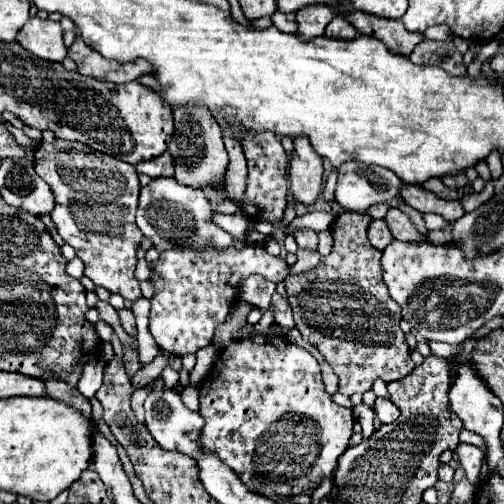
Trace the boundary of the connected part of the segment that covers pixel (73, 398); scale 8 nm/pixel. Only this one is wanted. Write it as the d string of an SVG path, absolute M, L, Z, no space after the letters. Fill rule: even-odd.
M43 378L45 382L45 388L47 388L47 396L49 398L55 398L55 400L63 400L67 404L71 404L73 408L81 410L81 414L85 416L91 416L91 404L85 396L81 396L77 392L77 388L71 388L69 384L61 382L59 378Z

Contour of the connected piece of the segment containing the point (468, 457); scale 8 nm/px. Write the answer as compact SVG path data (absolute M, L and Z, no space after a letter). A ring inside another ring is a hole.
M459 444L457 446L457 458L459 458L459 464L463 466L467 478L471 484L477 484L477 478L479 478L479 472L481 472L481 464L483 464L483 458L485 458L485 452L477 446L469 446L469 444Z

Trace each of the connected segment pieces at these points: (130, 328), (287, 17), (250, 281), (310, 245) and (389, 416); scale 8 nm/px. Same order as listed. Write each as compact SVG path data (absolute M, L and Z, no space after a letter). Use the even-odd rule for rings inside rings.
M121 308L121 310L117 310L117 314L119 314L119 320L121 320L123 330L127 330L129 336L137 336L137 328L135 328L135 316L133 316L133 312L131 312L129 308Z
M279 10L271 16L273 20L273 26L279 30L279 32L285 32L285 34L293 34L297 30L297 22L295 22L295 14L281 14Z
M249 276L241 286L241 300L255 304L261 310L267 310L275 288L277 284L271 280L265 280L263 276Z
M295 230L293 236L295 236L295 242L299 244L299 248L317 250L317 232L313 232L313 230Z
M377 398L375 400L375 414L381 420L381 424L391 424L399 418L399 408L387 398Z

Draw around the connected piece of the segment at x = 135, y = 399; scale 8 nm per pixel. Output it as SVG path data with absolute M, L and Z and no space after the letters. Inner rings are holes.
M139 388L139 390L135 390L133 396L131 396L131 408L133 408L133 412L135 412L135 418L137 418L141 424L145 422L145 418L143 418L143 400L145 400L145 394L147 394L147 388Z

